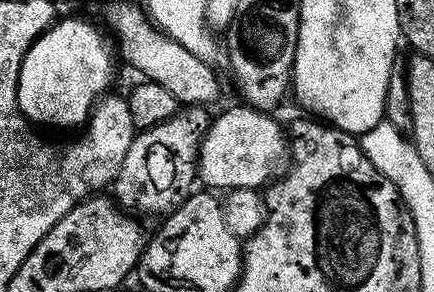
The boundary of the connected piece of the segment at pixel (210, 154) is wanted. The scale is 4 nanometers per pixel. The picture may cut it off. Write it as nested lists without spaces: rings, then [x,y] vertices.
[[[250,106],[242,107],[227,108],[220,116],[216,115],[199,146],[197,180],[200,185],[208,189],[253,188],[259,190],[272,178],[282,176],[287,169],[289,136],[284,125],[282,128],[270,112],[260,112],[258,108]]]

